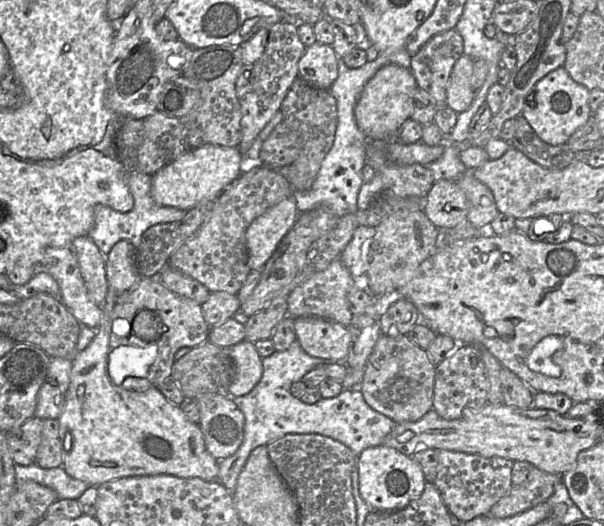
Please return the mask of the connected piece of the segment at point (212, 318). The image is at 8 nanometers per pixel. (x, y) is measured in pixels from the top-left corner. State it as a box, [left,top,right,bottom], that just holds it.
[201,291,240,328]

